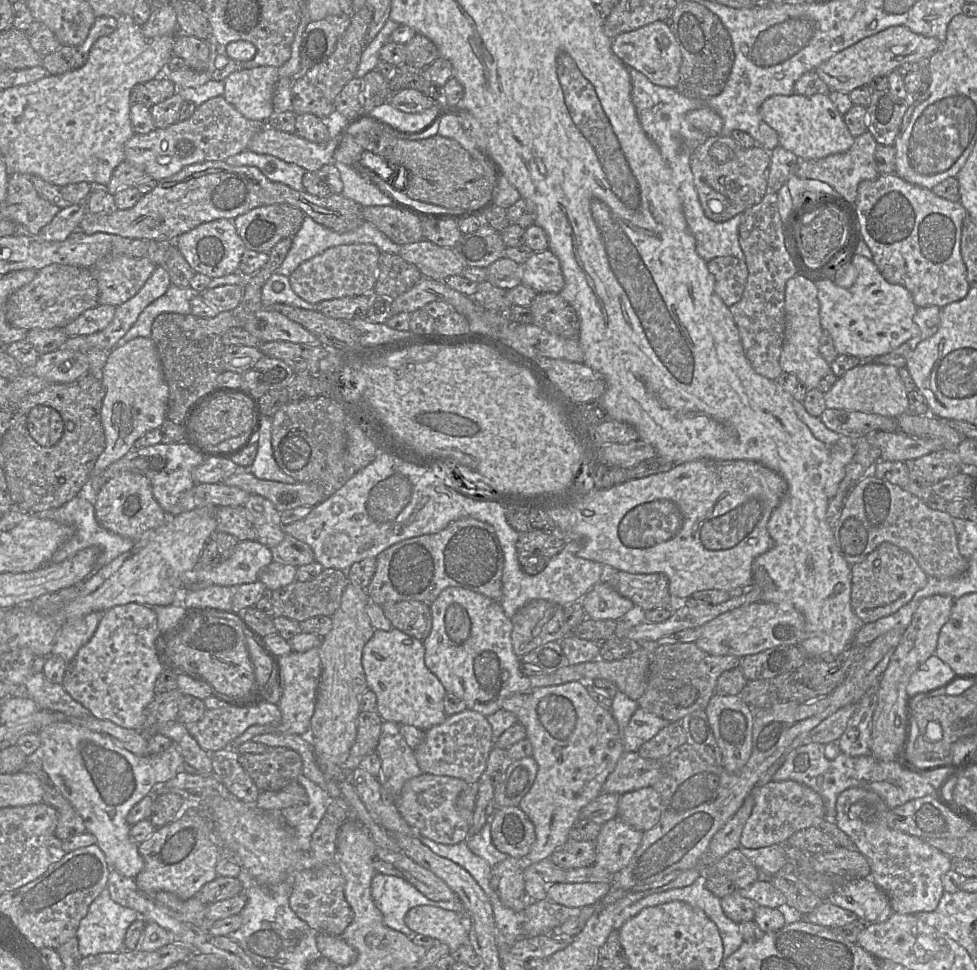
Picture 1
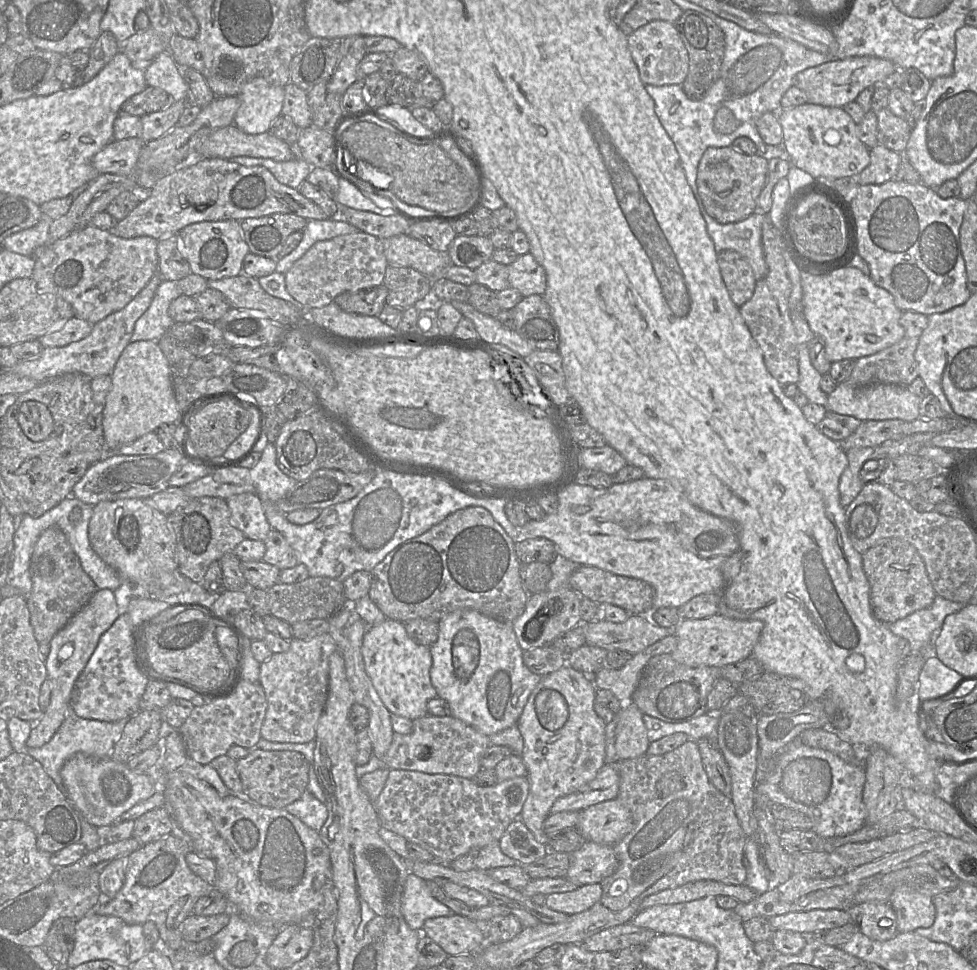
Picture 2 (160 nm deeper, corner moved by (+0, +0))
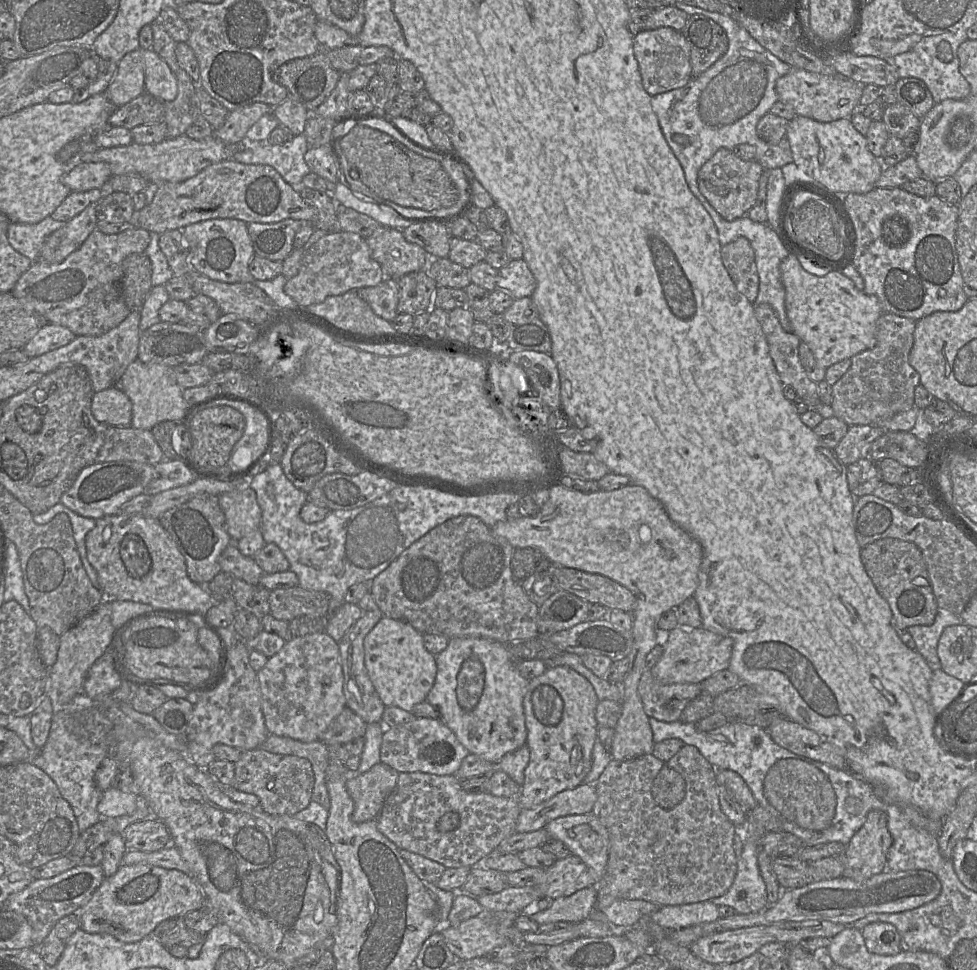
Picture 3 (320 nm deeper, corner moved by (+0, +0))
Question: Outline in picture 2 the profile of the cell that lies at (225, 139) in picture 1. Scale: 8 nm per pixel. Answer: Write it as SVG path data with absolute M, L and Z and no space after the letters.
M140 137L112 141L93 157L92 165L100 175L132 176L138 186L151 190L155 185L155 177L136 168L144 145L145 142Z

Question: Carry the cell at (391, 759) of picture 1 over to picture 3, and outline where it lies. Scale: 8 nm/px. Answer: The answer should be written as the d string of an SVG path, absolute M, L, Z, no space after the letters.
M380 609L363 612L360 619L357 620L345 633L340 642L338 642L344 675L343 691L346 698L346 706L359 715L367 724L381 722L383 712L386 708L370 680L364 661L364 639L382 617L383 613Z

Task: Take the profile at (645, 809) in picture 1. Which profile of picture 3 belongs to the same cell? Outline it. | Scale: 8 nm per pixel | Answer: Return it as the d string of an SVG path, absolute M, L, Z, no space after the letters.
M596 814L559 817L550 821L545 829L550 838L562 841L571 854L587 865L597 884L607 865L609 835Z

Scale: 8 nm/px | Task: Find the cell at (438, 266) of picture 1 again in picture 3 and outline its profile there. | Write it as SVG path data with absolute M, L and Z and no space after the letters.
M381 226L366 238L366 242L386 278L398 279L405 274L425 270L431 261L422 247L405 239L402 229Z

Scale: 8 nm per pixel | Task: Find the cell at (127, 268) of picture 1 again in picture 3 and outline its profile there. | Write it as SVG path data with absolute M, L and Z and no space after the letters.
M96 228L83 244L60 263L37 259L17 281L11 293L28 303L47 323L68 328L76 336L100 336L118 326L130 313L121 293L122 264L133 253L145 252L151 241L146 229L134 228L118 234L106 234Z

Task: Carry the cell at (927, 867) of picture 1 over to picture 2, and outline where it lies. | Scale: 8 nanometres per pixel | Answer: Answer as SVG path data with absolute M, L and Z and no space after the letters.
M908 885L898 886L892 893L889 904L895 911L899 932L913 932L918 928L929 928L936 918L936 908L933 896L928 893L920 893Z

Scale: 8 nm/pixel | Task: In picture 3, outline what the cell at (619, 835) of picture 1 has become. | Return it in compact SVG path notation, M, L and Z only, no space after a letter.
M570 854L546 868L545 881L536 887L541 894L540 899L555 899L592 885L596 887L596 882L587 865L578 856Z

